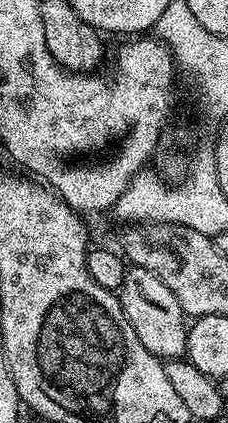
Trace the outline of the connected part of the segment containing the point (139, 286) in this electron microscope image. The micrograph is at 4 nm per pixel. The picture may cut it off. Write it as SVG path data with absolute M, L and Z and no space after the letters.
M131 265L117 296L128 316L128 324L136 328L136 336L140 336L140 344L144 344L144 348L163 360L178 360L185 355L188 316L180 308L180 300L172 296L169 288L155 274Z

